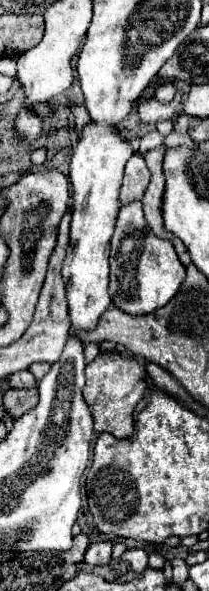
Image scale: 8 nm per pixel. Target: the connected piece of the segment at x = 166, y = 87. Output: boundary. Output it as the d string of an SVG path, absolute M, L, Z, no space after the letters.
M163 83L163 85L159 85L157 89L155 89L155 97L159 99L159 101L163 101L163 103L169 103L169 101L173 101L173 95L175 95L175 85L173 83Z

